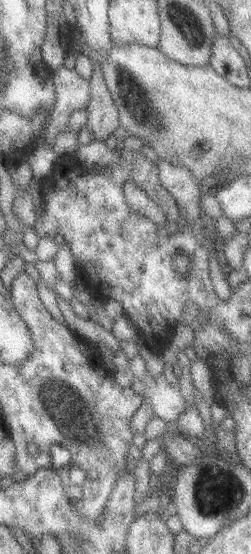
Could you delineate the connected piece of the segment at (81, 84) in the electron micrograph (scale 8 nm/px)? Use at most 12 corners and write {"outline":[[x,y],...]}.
{"outline":[[64,67],[51,73],[55,103],[45,139],[53,140],[71,112],[86,106],[89,81]]}

